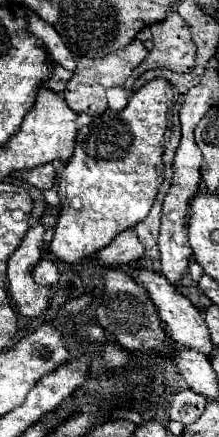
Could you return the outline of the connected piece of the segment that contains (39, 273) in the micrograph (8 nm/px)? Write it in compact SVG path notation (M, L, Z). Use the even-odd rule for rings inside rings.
M42 258L32 270L32 278L40 286L54 286L58 282L60 274L58 274L58 268L56 268L56 264L52 260Z

